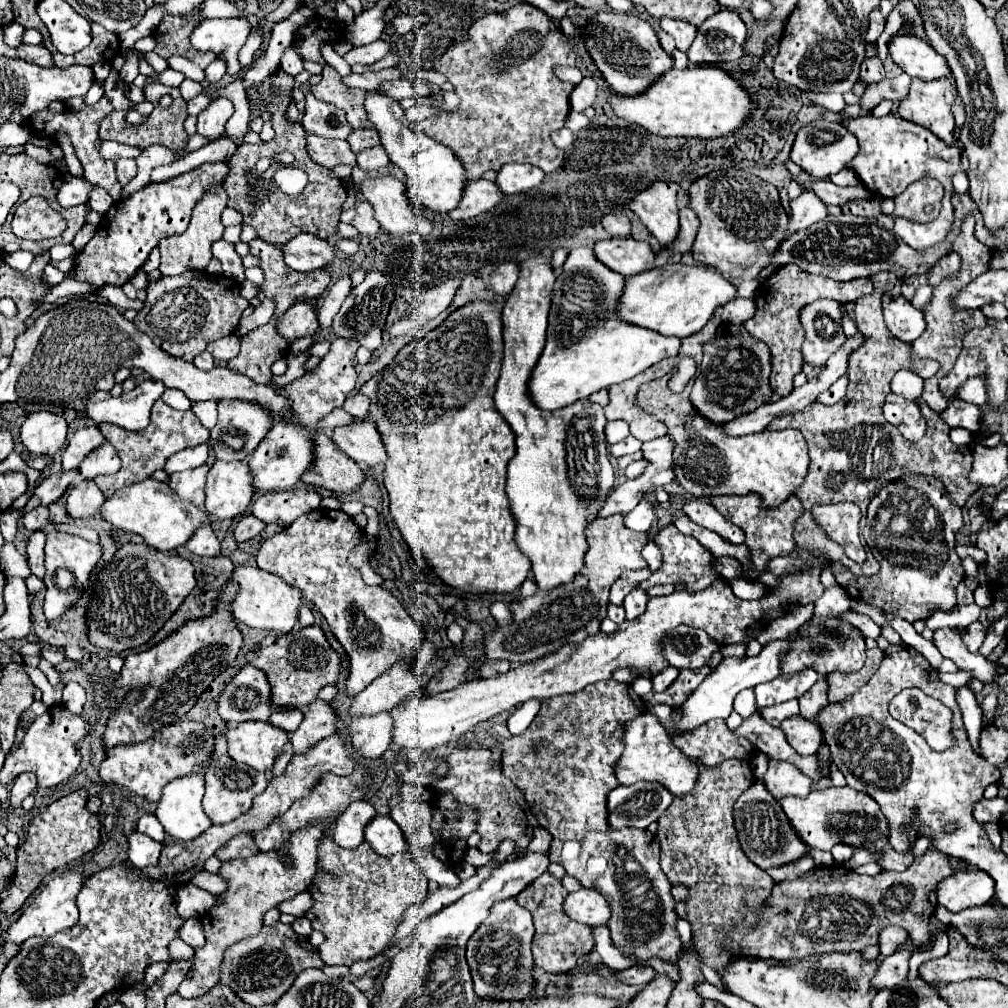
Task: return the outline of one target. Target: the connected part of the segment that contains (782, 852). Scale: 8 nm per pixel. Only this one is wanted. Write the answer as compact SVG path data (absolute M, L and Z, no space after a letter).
M754 781L736 801L734 805L734 827L738 831L738 839L742 845L742 851L750 861L754 861L760 869L774 869L788 865L792 861L798 861L802 857L814 857L816 865L830 865L832 855L808 847L796 829L792 827L790 819L784 815L780 803L770 795L764 781Z

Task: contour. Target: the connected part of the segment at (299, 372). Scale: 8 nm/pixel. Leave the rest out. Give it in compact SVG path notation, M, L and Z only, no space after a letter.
M308 349L304 351L304 353L298 353L298 355L294 355L294 353L289 353L287 355L288 361L288 369L282 377L272 377L272 381L270 381L270 387L272 389L278 389L278 387L282 387L282 385L288 385L294 379L301 377L306 373L305 370L305 362L309 359L310 355L308 353Z

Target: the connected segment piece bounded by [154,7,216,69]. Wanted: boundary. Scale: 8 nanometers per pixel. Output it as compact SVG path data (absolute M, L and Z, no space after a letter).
M198 7L186 15L166 15L162 19L162 23L154 29L154 37L158 41L156 53L164 59L168 59L170 55L182 55L182 57L188 57L190 61L198 63L202 69L206 69L216 59L214 53L198 53L198 51L186 49L186 47L190 47L188 37L192 33L194 25L198 25L200 21L202 19L198 17Z

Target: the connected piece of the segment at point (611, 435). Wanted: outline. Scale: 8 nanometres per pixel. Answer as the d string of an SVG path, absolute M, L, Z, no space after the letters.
M610 421L606 427L608 427L606 429L606 437L608 437L608 443L610 445L620 443L620 441L624 441L630 435L626 421Z

